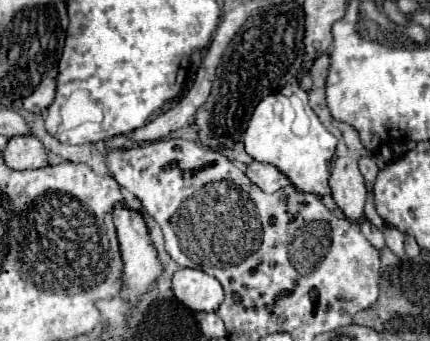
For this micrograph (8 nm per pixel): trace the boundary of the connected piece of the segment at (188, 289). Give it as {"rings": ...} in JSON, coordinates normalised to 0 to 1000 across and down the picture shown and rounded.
{"rings":[[[416,789],[402,806],[402,853],[449,912],[505,912],[519,883],[514,830],[463,789]]]}

